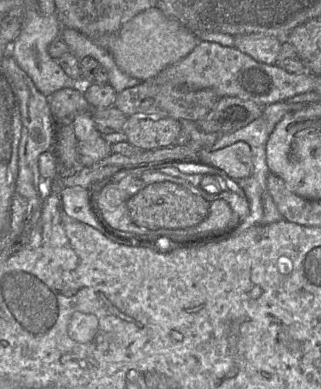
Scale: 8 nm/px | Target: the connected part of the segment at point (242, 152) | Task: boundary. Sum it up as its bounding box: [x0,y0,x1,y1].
[198,141,253,180]

